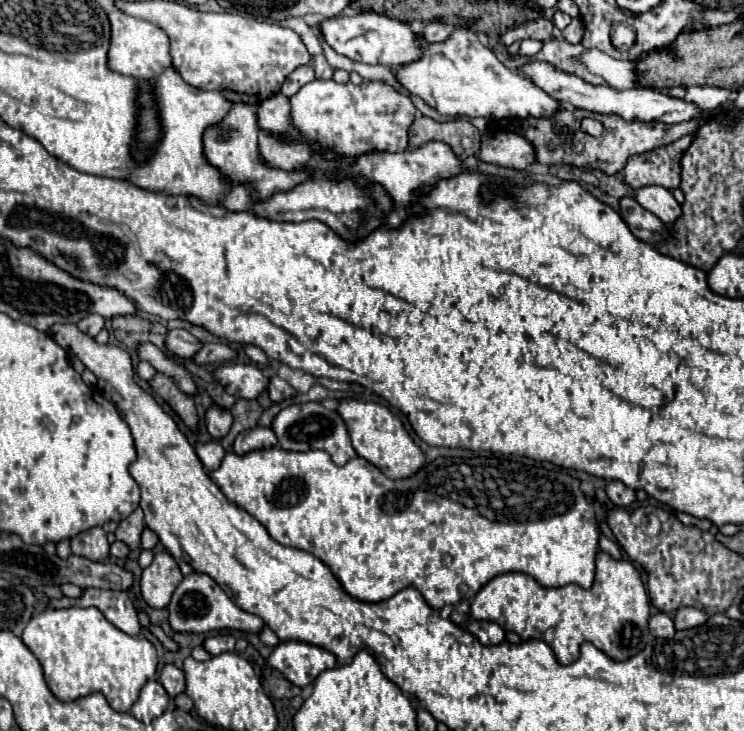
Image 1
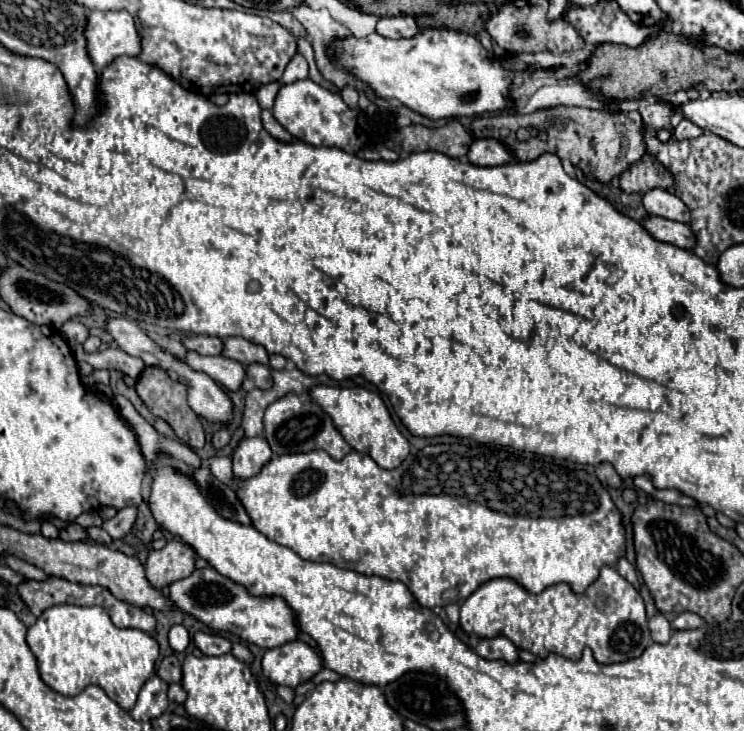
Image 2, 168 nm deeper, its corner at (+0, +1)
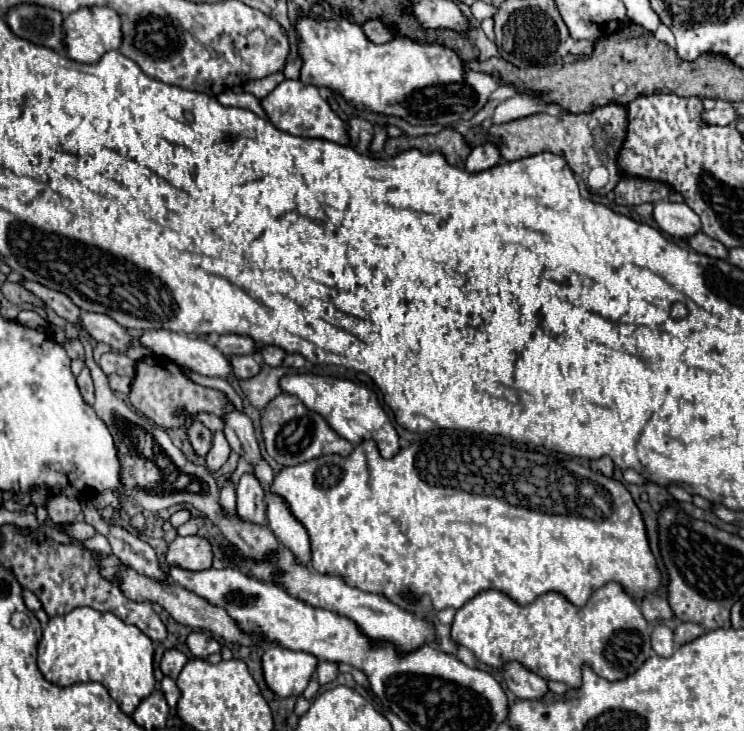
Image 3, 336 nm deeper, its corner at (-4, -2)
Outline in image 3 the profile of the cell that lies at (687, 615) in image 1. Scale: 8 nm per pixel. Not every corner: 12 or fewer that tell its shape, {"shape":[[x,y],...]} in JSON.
{"shape":[[682,622],[674,630],[676,646],[692,642],[706,630],[692,622]]}

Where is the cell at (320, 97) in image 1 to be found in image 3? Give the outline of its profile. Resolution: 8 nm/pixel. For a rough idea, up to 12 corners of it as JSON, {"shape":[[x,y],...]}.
{"shape":[[284,80],[260,104],[292,136],[348,144],[318,88]]}

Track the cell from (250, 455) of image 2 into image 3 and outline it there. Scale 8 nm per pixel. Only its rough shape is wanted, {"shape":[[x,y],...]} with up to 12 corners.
{"shape":[[244,474],[236,488],[236,512],[244,522],[266,524],[262,486]]}

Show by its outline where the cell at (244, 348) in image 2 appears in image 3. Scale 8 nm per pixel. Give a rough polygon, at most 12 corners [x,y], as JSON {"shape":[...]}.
{"shape":[[260,346],[264,364],[280,366],[286,350],[278,346]]}

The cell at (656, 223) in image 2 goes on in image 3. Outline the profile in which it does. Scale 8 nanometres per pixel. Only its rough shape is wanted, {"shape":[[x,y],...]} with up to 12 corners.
{"shape":[[698,232],[688,246],[712,258],[728,258],[722,242]]}

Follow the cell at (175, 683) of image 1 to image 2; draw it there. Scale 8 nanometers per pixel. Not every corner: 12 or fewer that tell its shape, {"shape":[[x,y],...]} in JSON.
{"shape":[[176,655],[162,659],[158,675],[166,683],[182,681]]}

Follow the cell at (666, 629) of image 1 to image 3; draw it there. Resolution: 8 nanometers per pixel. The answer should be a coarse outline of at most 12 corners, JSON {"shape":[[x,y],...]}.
{"shape":[[654,626],[652,648],[664,658],[674,654],[672,630]]}

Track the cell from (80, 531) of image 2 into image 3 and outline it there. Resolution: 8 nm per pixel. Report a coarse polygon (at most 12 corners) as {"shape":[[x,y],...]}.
{"shape":[[66,494],[46,504],[54,526],[80,518],[80,502]]}

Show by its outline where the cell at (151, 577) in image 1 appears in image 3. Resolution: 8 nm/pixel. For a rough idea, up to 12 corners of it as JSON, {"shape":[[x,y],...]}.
{"shape":[[178,536],[166,554],[168,566],[206,570],[212,542]]}

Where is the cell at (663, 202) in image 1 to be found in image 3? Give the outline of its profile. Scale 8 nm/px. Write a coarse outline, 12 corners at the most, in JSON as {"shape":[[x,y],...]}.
{"shape":[[654,204],[662,232],[688,240],[702,230],[700,218],[686,204]]}

